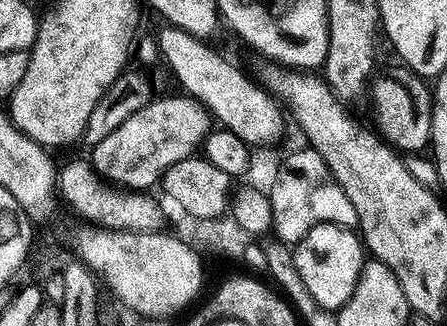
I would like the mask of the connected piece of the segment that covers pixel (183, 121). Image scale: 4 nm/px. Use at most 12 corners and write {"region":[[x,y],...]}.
{"region":[[159,97],[90,150],[103,181],[158,186],[205,141],[202,105]]}

